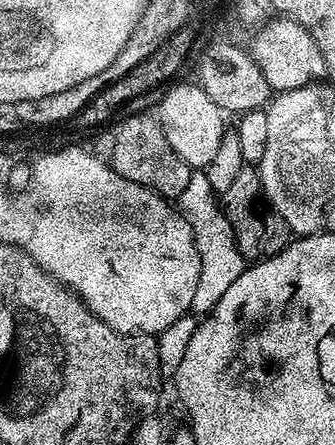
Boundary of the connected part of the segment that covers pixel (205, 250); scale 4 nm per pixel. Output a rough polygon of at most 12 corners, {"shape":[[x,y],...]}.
{"shape":[[204,171],[179,212],[201,259],[192,312],[207,315],[247,267]]}

